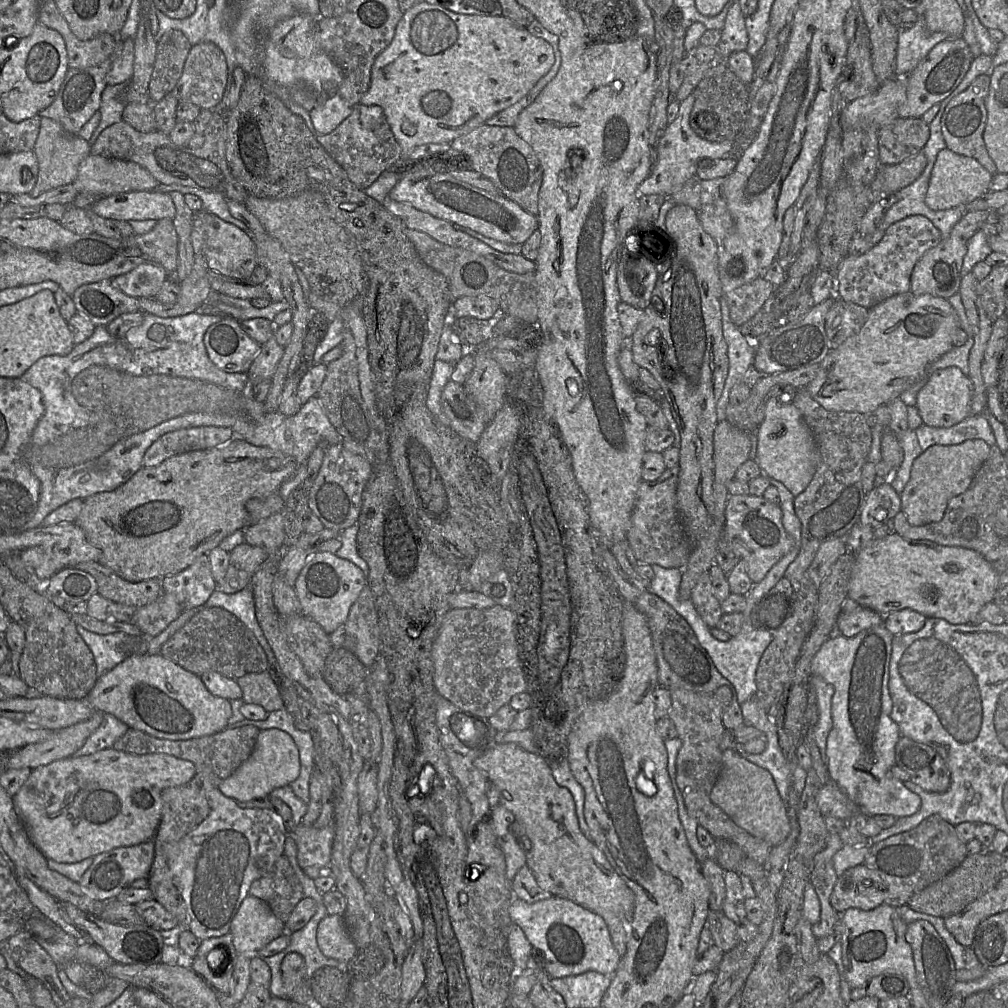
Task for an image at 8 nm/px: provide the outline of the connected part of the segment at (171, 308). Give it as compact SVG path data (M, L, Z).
M203 254L195 255L194 266L189 276L179 285L179 297L174 304L166 305L153 298L138 298L139 309L146 314L162 318L176 317L196 312L211 298L208 268Z

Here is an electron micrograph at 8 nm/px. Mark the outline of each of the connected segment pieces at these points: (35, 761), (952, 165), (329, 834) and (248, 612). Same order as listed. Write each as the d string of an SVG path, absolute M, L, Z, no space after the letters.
M95 712L85 721L57 730L43 741L26 745L11 753L8 769L31 768L73 756L101 725L103 712Z
M945 148L936 157L925 203L934 211L964 207L989 191L992 177L993 175L974 158L959 155Z
M334 823L322 828L300 824L291 830L289 836L296 843L298 863L302 869L318 867L328 870L335 837Z
M245 587L234 594L226 594L216 589L202 607L220 607L236 616L253 633L263 648L268 660L268 671L280 670L274 653L257 621L253 592L250 587Z

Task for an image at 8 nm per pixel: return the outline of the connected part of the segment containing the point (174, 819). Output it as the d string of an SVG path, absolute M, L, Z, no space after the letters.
M246 725L226 728L216 734L189 740L169 740L156 738L137 729L129 729L117 739L113 748L131 754L168 754L192 762L196 767L195 776L185 785L167 788L162 792L162 818L153 842L174 842L202 823L210 813L206 793L217 788L223 780L231 776L251 755L260 730Z

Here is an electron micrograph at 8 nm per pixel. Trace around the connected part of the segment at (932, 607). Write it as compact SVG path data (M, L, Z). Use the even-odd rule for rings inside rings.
M892 533L873 539L853 554L848 597L883 616L908 608L927 618L969 624L987 603L993 602L1000 588L999 574L992 564L978 552L964 547L904 539Z

